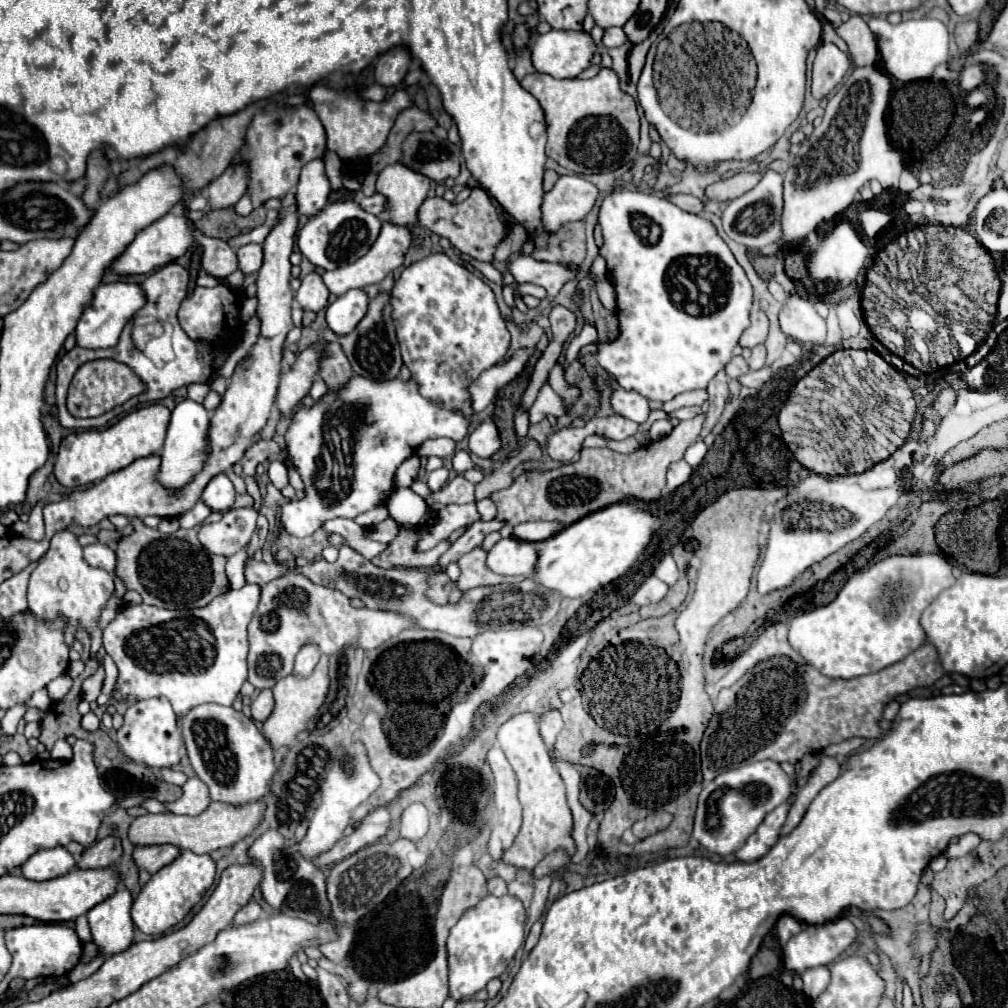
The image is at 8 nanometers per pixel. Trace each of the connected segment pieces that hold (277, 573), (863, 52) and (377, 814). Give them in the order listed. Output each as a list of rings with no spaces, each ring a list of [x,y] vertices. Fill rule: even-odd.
[[[251,559],[251,561],[245,565],[245,579],[247,579],[247,583],[255,583],[255,585],[263,587],[265,583],[269,583],[269,581],[279,579],[281,575],[285,575],[285,571],[289,571],[289,569],[283,567],[283,565],[275,567],[275,565],[269,565],[269,563]]]
[[[851,15],[849,21],[835,27],[835,33],[847,43],[849,57],[855,67],[867,67],[875,63],[877,57],[877,41],[869,31],[867,23],[859,15]]]
[[[389,805],[373,809],[371,813],[365,815],[363,821],[357,823],[357,827],[353,829],[351,835],[343,837],[341,841],[337,841],[333,845],[331,851],[327,851],[319,859],[315,859],[315,865],[333,865],[333,863],[339,863],[341,859],[357,853],[359,849],[363,849],[367,845],[373,845],[379,839],[383,839],[389,833],[389,827],[391,827]]]

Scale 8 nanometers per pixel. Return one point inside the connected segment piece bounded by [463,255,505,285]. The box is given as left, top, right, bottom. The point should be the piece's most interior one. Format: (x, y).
(487, 269)

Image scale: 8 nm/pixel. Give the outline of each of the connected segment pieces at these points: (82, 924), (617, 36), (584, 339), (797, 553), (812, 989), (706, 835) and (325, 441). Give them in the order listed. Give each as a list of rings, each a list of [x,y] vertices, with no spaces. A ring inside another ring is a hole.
[[[81,915],[81,917],[75,919],[75,931],[77,931],[77,935],[79,935],[79,939],[83,943],[91,941],[91,933],[89,933],[89,925],[87,925],[87,917],[85,915]]]
[[[609,27],[609,29],[605,29],[605,33],[603,33],[603,45],[609,49],[609,47],[619,47],[619,45],[623,45],[627,41],[627,37],[625,37],[625,33],[623,33],[623,29],[621,27]]]
[[[591,323],[583,325],[583,331],[569,343],[569,349],[567,349],[567,365],[575,359],[575,355],[579,353],[579,349],[583,345],[589,345],[589,343],[595,343],[595,341],[597,341],[597,327],[591,325]]]
[[[811,473],[803,479],[789,499],[789,507],[777,511],[769,521],[769,541],[763,563],[757,573],[759,593],[771,593],[791,585],[813,563],[839,551],[849,541],[861,537],[873,523],[877,523],[899,499],[895,489],[861,489],[853,477],[825,477]]]
[[[813,967],[809,971],[801,973],[803,979],[803,991],[809,997],[817,997],[827,989],[829,983],[829,969],[827,967]]]
[[[757,761],[751,765],[743,765],[731,771],[717,775],[713,781],[705,783],[697,813],[693,837],[709,851],[717,855],[729,855],[737,851],[745,839],[757,829],[757,825],[765,819],[769,811],[781,805],[791,791],[791,779],[775,761]]]
[[[359,375],[339,391],[329,391],[311,409],[299,407],[287,429],[287,453],[297,467],[307,497],[281,507],[273,543],[281,533],[307,537],[323,521],[335,517],[355,519],[357,515],[383,505],[393,489],[395,469],[409,459],[417,447],[435,437],[461,441],[467,435],[469,419],[461,413],[443,411],[419,395],[417,383],[391,379],[373,381]]]

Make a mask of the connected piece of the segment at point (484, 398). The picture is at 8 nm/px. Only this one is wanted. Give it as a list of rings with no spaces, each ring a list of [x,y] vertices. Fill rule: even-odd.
[[[517,349],[509,361],[501,365],[493,365],[491,369],[483,371],[477,381],[471,383],[469,391],[471,391],[475,415],[479,415],[497,397],[497,393],[523,371],[529,355],[531,355],[529,349]]]

